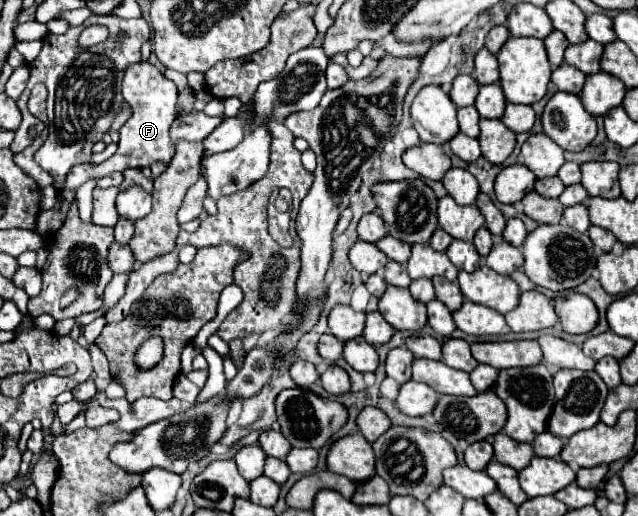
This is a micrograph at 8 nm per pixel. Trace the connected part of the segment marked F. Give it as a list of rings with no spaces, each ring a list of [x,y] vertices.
[[[139,62],[139,64],[129,66],[129,70],[125,72],[123,98],[131,104],[133,116],[119,130],[121,140],[119,140],[117,152],[99,166],[91,166],[91,164],[75,166],[67,174],[65,188],[77,190],[89,178],[101,178],[105,174],[123,172],[127,168],[145,168],[145,166],[151,166],[155,162],[163,162],[167,166],[173,160],[175,148],[173,148],[173,142],[169,138],[169,128],[171,128],[171,124],[177,116],[177,110],[175,110],[175,106],[177,106],[177,86],[171,80],[167,80],[153,64]]]

